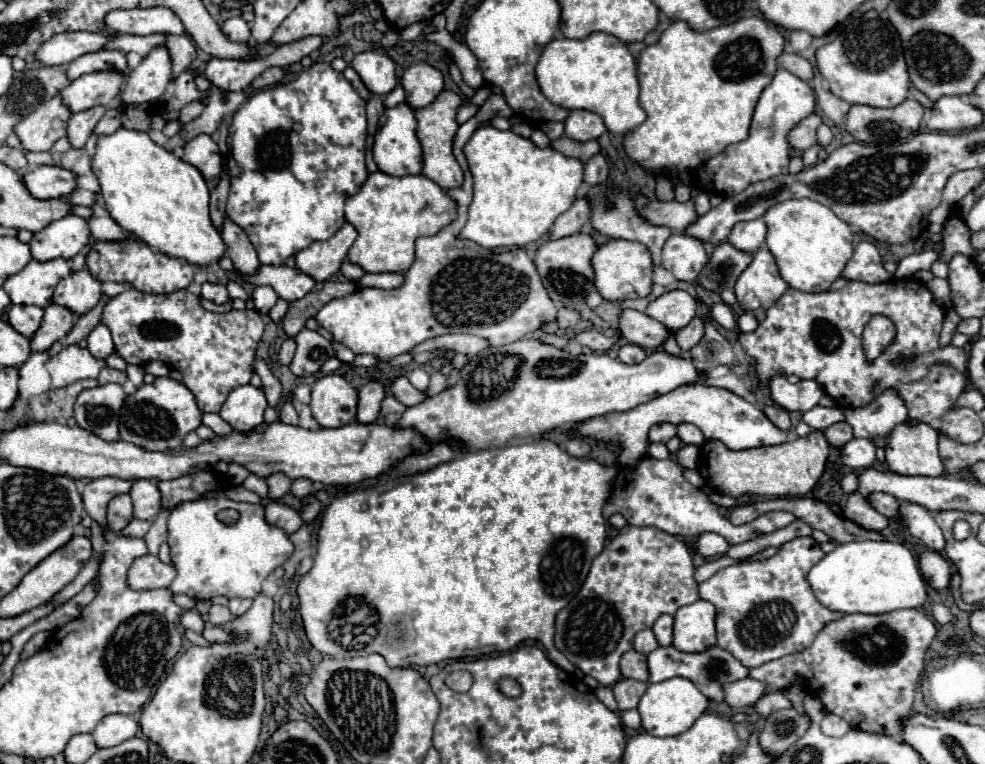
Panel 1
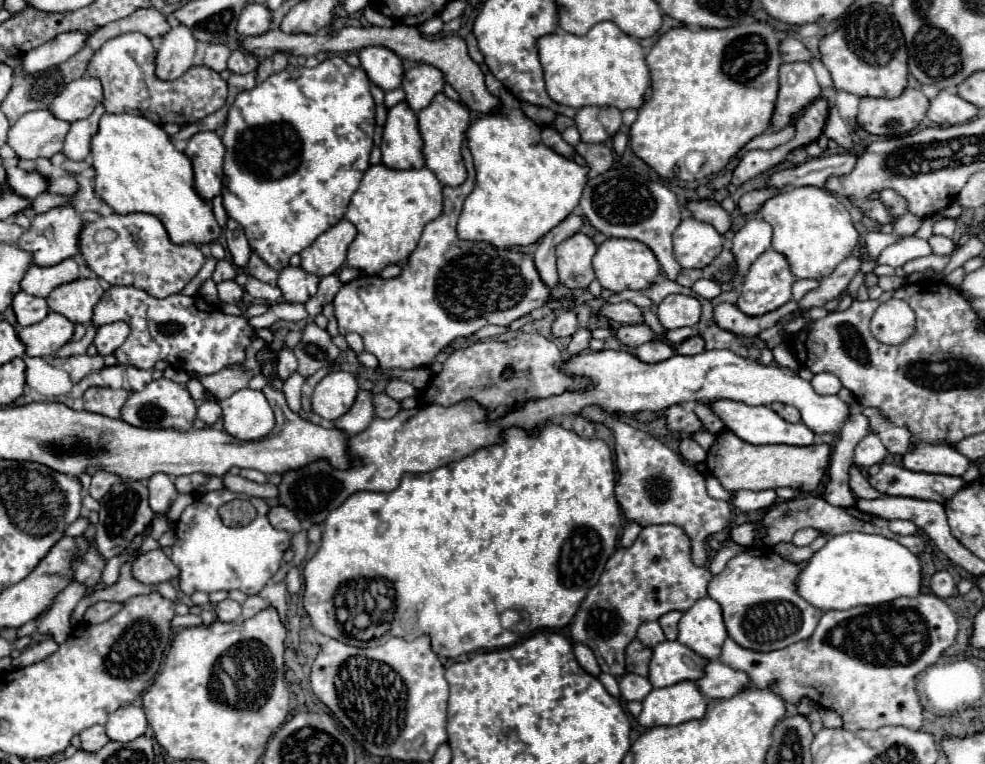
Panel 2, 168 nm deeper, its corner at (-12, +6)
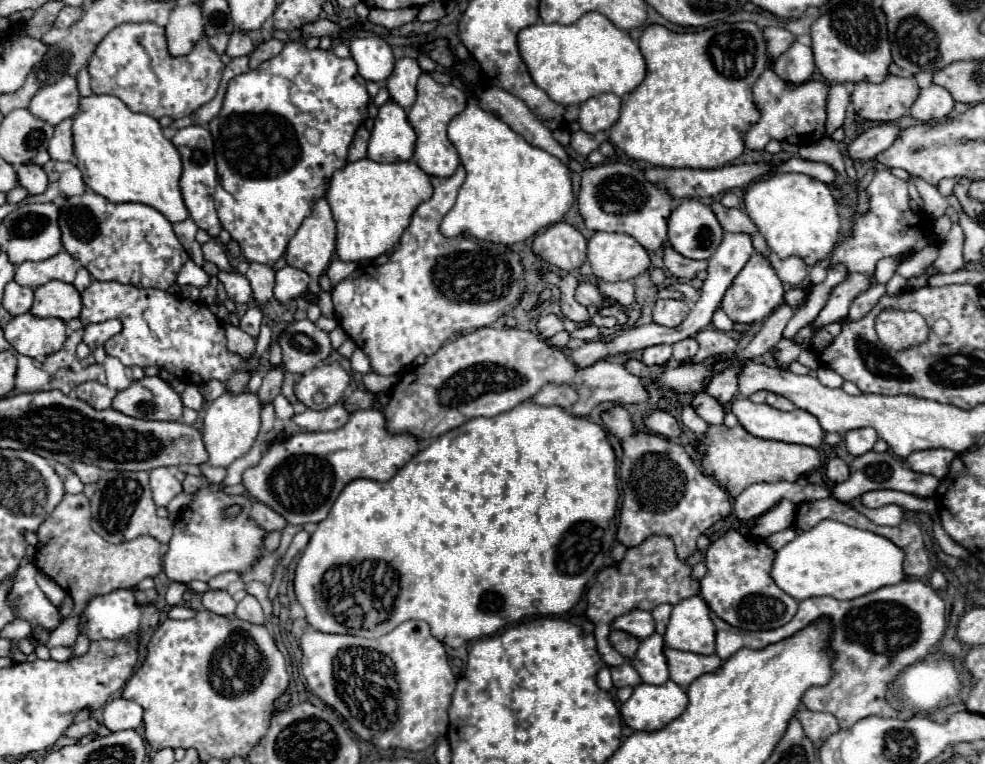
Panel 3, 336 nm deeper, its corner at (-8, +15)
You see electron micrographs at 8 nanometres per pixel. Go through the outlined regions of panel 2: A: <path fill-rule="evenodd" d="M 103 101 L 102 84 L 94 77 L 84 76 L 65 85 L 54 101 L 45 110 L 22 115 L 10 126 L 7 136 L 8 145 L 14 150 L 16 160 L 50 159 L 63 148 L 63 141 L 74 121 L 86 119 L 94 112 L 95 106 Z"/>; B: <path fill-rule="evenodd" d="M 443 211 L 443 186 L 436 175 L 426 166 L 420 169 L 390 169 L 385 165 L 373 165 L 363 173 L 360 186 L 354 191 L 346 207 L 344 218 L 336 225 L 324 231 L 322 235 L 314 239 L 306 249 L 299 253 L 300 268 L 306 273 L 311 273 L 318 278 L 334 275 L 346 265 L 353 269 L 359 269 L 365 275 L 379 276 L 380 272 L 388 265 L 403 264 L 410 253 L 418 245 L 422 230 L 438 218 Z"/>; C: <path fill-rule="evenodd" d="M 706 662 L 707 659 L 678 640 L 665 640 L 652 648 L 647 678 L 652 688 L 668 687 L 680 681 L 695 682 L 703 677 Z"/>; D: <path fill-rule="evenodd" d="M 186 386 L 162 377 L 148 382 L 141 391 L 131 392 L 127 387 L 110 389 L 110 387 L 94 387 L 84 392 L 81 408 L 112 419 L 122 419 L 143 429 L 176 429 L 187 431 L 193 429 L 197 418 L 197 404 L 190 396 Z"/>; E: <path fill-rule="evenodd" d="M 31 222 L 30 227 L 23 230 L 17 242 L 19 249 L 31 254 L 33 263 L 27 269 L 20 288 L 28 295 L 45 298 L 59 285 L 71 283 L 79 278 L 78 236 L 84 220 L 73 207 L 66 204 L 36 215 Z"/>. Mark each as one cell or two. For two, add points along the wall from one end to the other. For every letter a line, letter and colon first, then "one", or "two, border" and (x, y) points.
A: two, border (46, 109), (58, 119), (71, 123)
B: two, border (344, 218), (355, 228), (356, 232), (347, 246), (345, 264)
C: one
D: two, border (130, 391), (121, 406), (121, 418)
E: two, border (77, 257), (69, 256), (50, 266), (33, 265)

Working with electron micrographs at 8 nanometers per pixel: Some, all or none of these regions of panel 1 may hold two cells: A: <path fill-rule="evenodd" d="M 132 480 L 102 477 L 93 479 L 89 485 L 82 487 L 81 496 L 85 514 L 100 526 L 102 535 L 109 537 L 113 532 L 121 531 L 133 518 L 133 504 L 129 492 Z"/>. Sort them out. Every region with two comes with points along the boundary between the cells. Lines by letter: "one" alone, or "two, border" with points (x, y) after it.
A: two, border (128, 494), (117, 494), (107, 503), (106, 524), (111, 533)

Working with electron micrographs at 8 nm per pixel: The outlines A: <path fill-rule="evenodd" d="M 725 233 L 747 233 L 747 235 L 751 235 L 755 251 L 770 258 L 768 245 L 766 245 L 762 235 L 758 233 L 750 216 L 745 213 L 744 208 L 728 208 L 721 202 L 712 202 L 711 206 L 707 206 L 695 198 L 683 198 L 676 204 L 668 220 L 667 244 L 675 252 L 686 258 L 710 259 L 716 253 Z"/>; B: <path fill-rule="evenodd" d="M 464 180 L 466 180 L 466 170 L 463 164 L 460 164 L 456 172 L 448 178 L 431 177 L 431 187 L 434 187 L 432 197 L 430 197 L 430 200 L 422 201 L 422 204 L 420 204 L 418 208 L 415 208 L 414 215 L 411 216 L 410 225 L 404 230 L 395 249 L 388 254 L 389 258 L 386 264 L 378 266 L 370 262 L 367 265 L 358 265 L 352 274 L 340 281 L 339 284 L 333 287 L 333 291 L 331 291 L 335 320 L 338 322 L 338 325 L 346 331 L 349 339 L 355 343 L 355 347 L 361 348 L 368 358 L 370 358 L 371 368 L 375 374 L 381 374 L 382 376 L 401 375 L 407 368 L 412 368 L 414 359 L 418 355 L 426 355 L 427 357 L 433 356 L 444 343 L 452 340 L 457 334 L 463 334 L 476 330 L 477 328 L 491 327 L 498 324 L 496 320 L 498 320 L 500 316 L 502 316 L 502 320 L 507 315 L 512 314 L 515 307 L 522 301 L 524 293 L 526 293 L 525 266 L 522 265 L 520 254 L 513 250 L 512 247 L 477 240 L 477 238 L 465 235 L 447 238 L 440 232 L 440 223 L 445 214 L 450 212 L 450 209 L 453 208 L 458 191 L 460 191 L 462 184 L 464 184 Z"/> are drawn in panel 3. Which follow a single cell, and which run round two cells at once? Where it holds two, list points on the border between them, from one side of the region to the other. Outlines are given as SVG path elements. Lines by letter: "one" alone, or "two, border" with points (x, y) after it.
A: two, border (711, 206), (710, 208), (725, 232)
B: one

